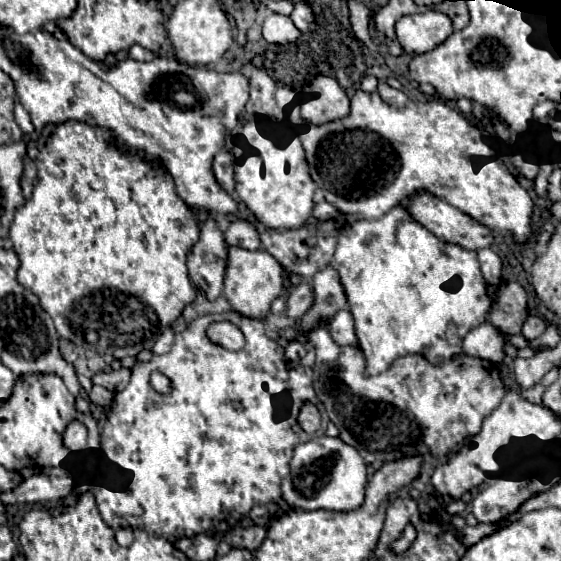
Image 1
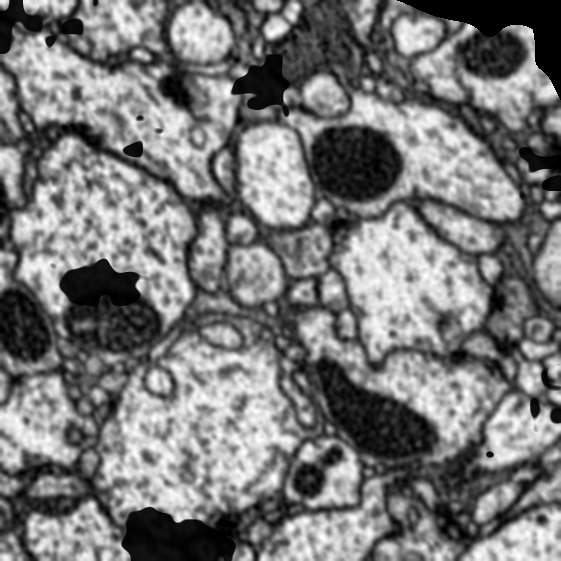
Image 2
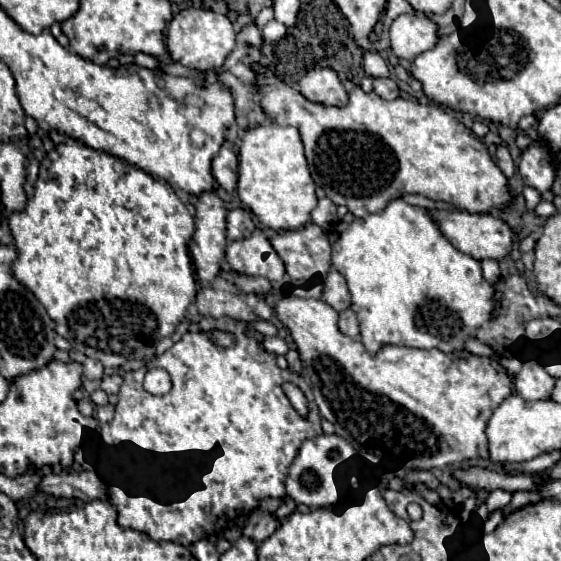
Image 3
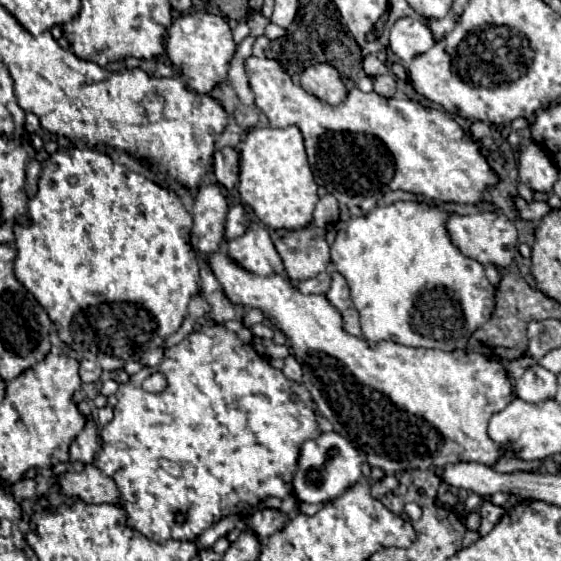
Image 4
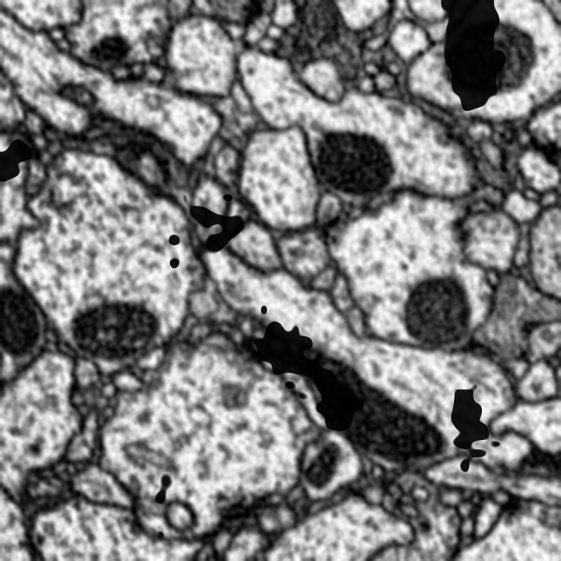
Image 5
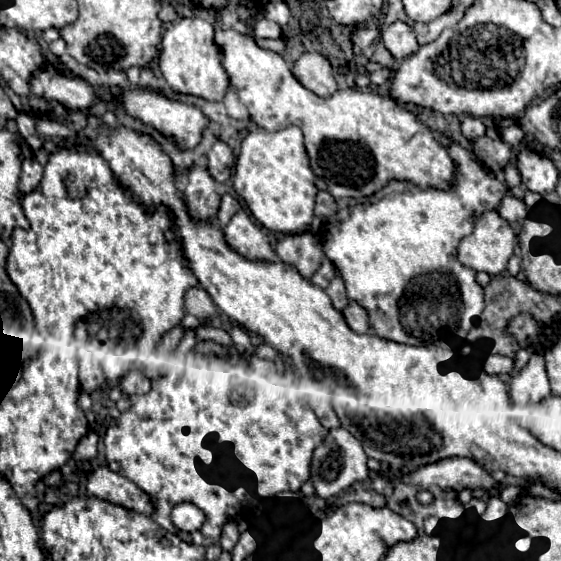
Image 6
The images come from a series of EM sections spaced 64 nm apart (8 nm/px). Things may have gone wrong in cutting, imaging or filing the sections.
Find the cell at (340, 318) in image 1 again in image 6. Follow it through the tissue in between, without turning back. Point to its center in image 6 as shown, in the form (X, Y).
(356, 319)

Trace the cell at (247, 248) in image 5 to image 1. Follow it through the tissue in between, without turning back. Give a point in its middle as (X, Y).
(254, 280)

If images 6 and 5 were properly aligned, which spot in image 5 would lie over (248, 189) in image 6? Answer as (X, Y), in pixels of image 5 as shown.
(255, 190)

